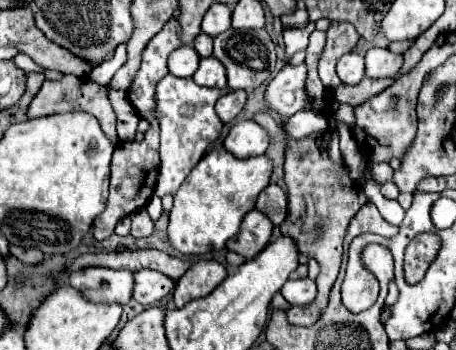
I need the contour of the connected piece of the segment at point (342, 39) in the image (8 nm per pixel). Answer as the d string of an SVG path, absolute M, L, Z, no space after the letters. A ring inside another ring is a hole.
M335 21L335 27L331 27L327 31L327 45L325 45L325 49L321 53L321 59L319 59L319 79L323 81L323 85L329 91L335 91L341 85L341 79L335 73L337 61L345 53L353 51L357 41L359 41L359 35L357 35L355 27L351 23L345 23L345 21Z

